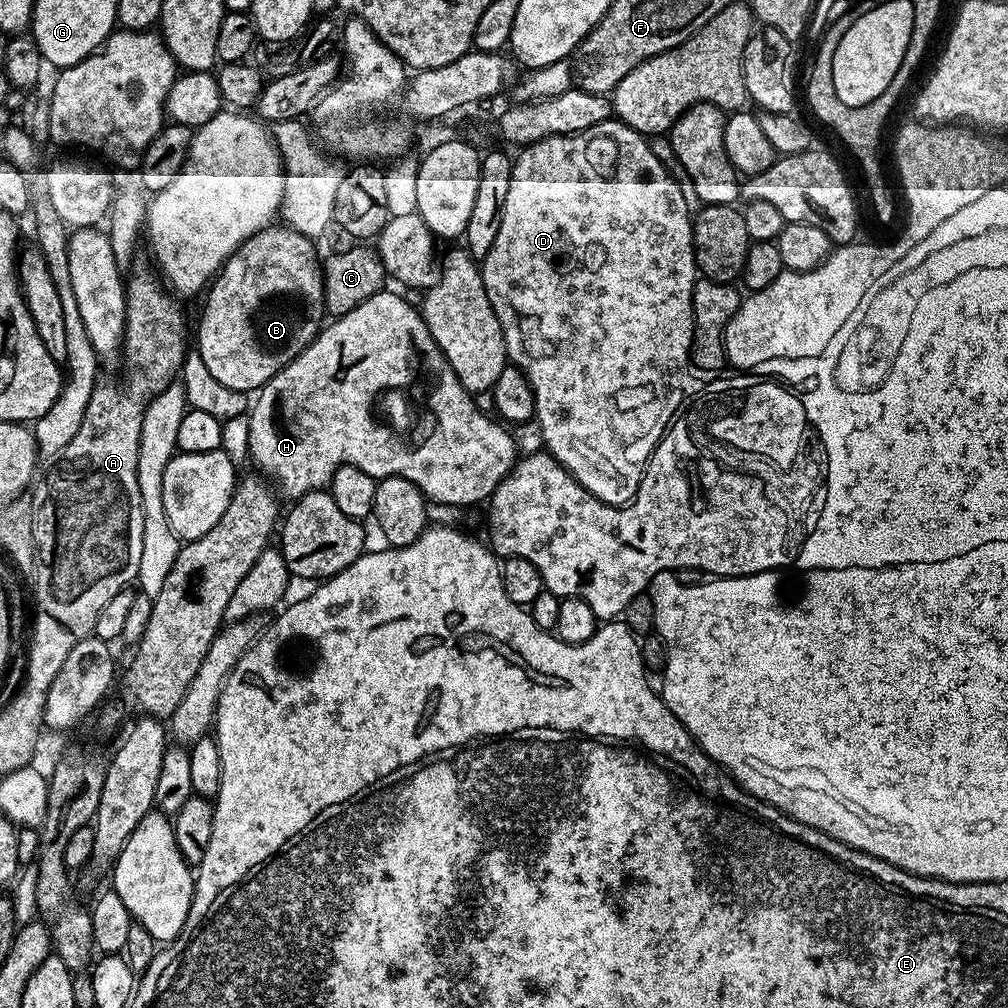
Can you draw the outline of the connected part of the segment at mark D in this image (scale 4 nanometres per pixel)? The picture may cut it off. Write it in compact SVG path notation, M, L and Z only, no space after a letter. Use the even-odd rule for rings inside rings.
M615 118L572 136L547 136L545 140L527 145L521 152L524 153L520 157L517 155L512 165L510 190L506 193L506 206L502 206L502 227L498 230L498 238L494 238L494 246L490 246L490 254L486 254L482 261L483 288L502 326L504 350L509 361L523 369L524 376L532 387L534 424L540 427L543 447L587 492L594 494L603 504L623 506L635 500L645 464L669 424L685 407L686 401L701 391L701 377L690 363L692 288L698 279L692 249L693 217L686 210L678 182L651 153L647 139ZM628 240L636 240L632 248L628 248Z

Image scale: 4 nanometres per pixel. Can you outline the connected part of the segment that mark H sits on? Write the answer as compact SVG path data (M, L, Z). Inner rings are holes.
M388 291L375 292L370 298L366 298L366 302L362 302L345 316L335 317L328 322L332 324L325 323L316 333L316 338L311 340L282 371L274 374L270 382L266 382L263 388L259 389L250 408L248 455L251 463L254 462L261 468L257 469L275 485L281 497L299 498L311 492L327 489L336 471L344 464L349 464L358 466L358 470L366 470L366 474L370 474L377 482L385 480L387 476L406 478L414 482L414 486L418 486L418 490L424 493L433 505L480 504L483 500L485 503L491 497L492 491L508 477L509 470L516 465L516 440L499 419L483 412L476 405L473 393L466 391L462 382L458 382L458 374L454 374L448 359L434 342L421 309L417 305L415 308L410 301L403 300L398 293Z

